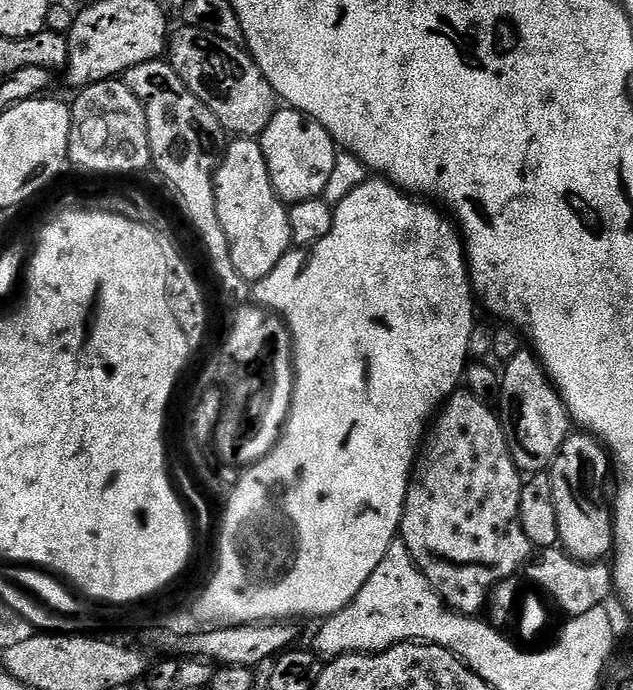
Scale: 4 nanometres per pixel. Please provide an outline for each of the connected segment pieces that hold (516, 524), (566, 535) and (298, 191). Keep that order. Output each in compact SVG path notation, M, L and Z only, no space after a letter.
M457 390L444 401L416 453L398 533L444 603L470 617L485 611L492 589L515 577L534 552L518 518L522 473L508 449L499 415L488 408L468 390Z
M573 431L562 442L558 454L550 469L552 485L554 486L554 511L558 513L559 547L570 553L575 560L600 562L604 555L611 553L614 548L614 512L611 507L604 505L604 492L600 488L592 488L592 484L600 484L610 476L610 457L607 448L595 436L583 431Z
M284 106L270 118L266 130L258 139L266 158L270 182L285 205L323 197L326 182L330 180L330 173L334 170L338 145L320 123L311 120L297 108Z

